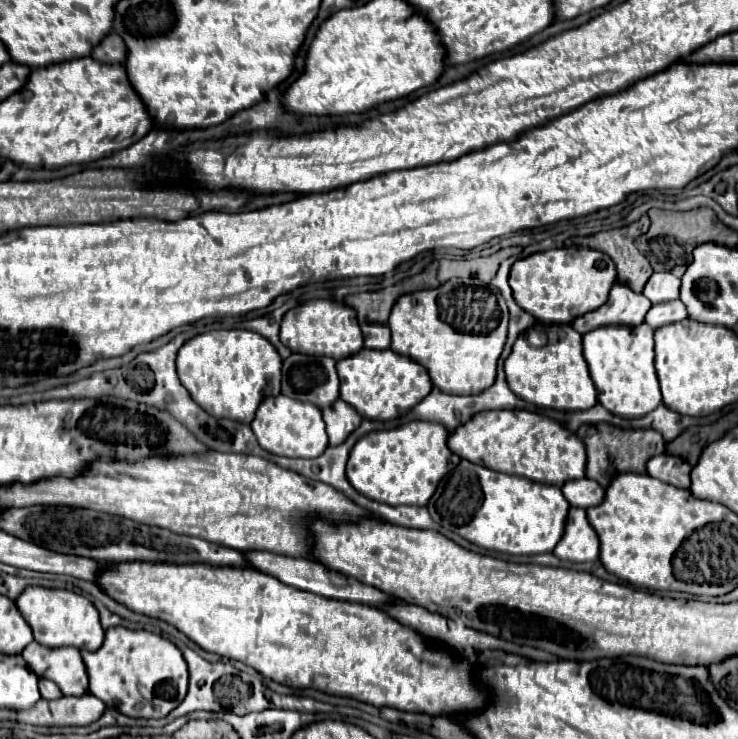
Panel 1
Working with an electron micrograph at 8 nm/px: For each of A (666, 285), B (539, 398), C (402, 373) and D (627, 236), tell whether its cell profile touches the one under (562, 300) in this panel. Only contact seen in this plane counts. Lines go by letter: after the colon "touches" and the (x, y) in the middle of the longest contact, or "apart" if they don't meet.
A: apart
B: touches (552, 322)
C: apart
D: touches (600, 251)

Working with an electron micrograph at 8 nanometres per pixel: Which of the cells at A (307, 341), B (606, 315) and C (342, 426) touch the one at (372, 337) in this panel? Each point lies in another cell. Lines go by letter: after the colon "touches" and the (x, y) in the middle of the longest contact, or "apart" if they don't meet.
A: touches (362, 335)
B: apart
C: apart

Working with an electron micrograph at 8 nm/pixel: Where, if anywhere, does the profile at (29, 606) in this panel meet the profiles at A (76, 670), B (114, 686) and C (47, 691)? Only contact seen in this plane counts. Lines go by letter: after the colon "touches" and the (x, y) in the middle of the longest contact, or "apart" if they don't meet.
A: touches (56, 647)
B: touches (95, 649)
C: apart

